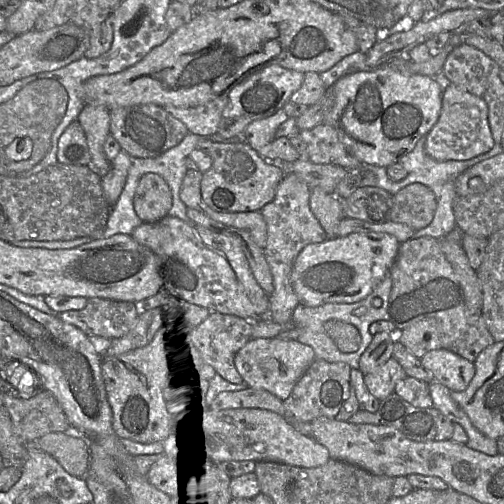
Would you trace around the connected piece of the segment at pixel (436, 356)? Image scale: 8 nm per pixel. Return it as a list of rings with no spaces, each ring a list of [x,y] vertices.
[[[444,348],[427,352],[421,363],[436,382],[457,392],[467,389],[476,372],[474,362]]]

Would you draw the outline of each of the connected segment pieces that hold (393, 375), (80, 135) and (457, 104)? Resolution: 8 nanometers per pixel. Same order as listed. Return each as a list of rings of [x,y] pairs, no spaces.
[[[392,356],[374,372],[365,374],[364,381],[369,392],[377,399],[382,400],[392,394],[396,384],[406,376],[402,366]]]
[[[78,120],[73,121],[58,139],[57,162],[65,165],[90,165],[91,154],[88,148],[84,129]]]
[[[450,83],[443,92],[440,117],[426,135],[426,153],[437,161],[462,161],[484,154],[490,151],[494,145],[486,102],[482,98]]]

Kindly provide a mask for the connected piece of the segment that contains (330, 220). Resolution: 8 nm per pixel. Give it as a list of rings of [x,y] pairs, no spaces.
[[[311,188],[310,209],[322,225],[327,237],[336,237],[337,226],[344,218],[342,200],[321,188]]]

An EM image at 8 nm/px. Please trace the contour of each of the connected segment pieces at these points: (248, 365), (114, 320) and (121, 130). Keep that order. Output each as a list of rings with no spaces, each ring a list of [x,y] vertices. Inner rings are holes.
[[[252,338],[235,354],[234,365],[248,387],[266,390],[284,401],[315,359],[313,348],[297,340]]]
[[[87,298],[87,303],[81,310],[57,312],[57,317],[76,326],[87,336],[114,339],[131,330],[139,311],[138,304],[133,302]]]
[[[143,104],[110,109],[110,134],[118,141],[122,150],[136,158],[160,156],[177,146],[188,133],[187,126],[160,105]]]

